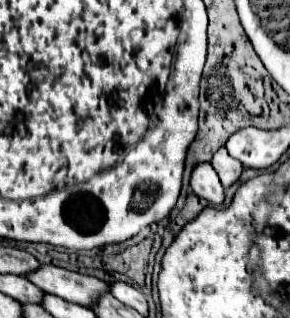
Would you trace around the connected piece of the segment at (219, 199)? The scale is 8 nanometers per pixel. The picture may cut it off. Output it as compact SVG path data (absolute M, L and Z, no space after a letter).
M199 163L195 167L191 173L191 189L197 197L207 199L211 205L221 205L225 199L225 189L211 163Z

